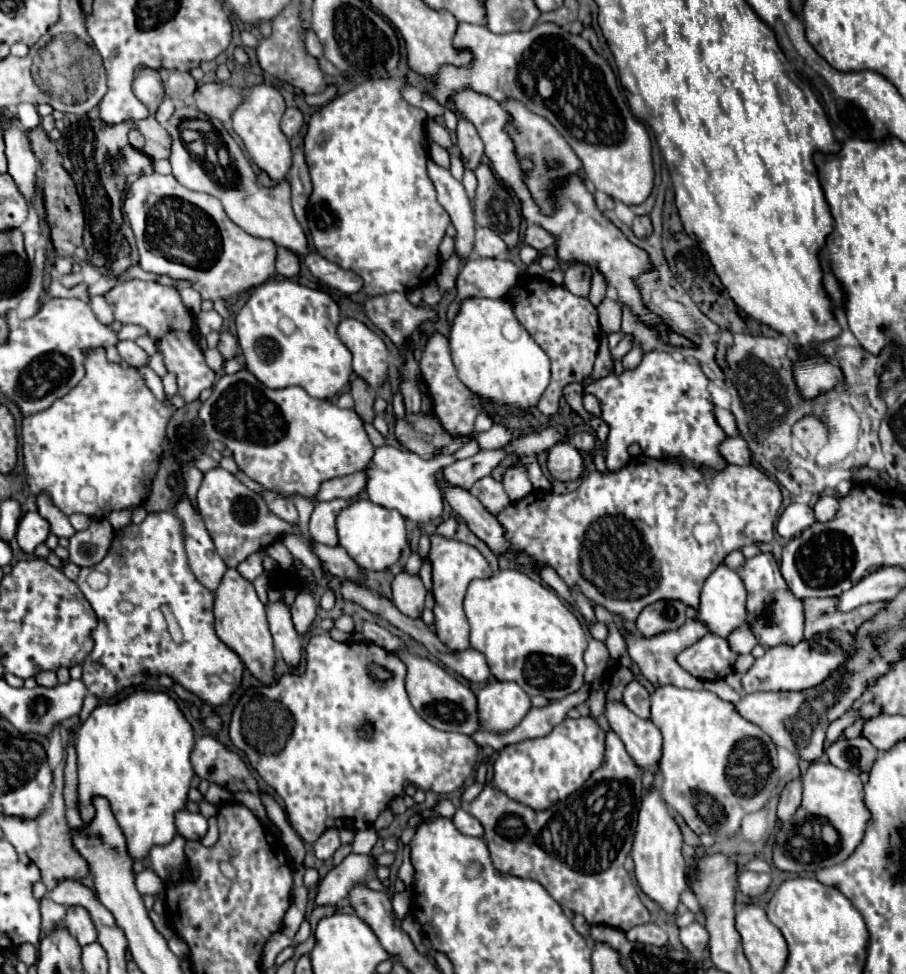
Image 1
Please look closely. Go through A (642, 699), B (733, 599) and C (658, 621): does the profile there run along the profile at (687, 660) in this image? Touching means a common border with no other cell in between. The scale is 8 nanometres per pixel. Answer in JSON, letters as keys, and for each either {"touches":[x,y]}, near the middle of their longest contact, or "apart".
{"A":"apart","B":{"touches":[717,635]},"C":"apart"}

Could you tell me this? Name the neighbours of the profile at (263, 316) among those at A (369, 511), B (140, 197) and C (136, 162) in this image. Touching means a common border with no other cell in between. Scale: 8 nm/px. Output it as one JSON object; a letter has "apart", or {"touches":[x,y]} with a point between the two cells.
{"A":"apart","B":{"touches":[261,283]},"C":"apart"}

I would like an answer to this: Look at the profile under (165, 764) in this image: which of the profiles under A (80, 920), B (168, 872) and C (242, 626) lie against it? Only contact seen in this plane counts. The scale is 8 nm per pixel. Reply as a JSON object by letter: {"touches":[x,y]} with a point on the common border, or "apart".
{"A":"apart","B":{"touches":[160,844]},"C":"apart"}

